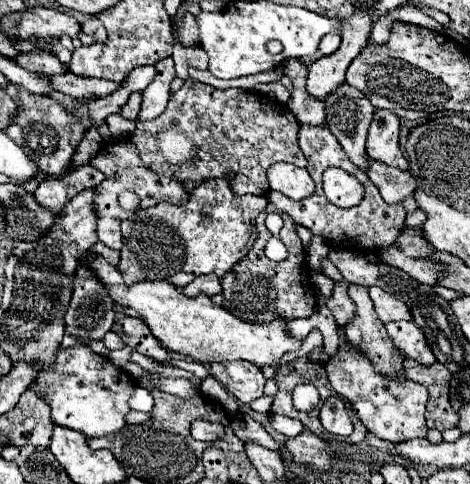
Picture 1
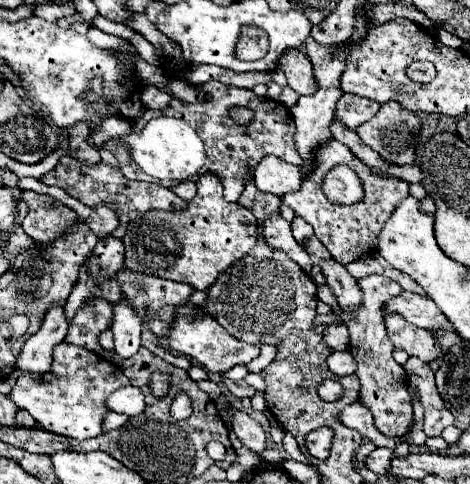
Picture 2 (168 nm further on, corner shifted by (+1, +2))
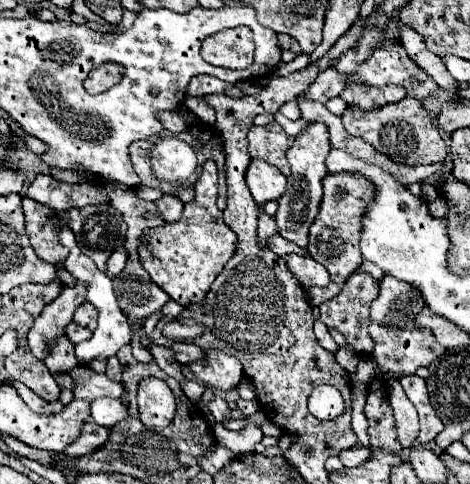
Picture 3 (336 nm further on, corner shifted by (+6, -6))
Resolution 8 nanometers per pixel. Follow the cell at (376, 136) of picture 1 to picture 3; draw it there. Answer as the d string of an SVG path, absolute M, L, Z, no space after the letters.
M404 98L396 104L386 104L372 112L358 112L358 110L346 108L346 112L342 114L342 124L348 134L366 140L380 154L388 156L394 162L402 162L408 166L438 164L448 154L446 144L440 138L438 130L432 126L428 112L424 110L424 106L418 100L412 100L412 98Z

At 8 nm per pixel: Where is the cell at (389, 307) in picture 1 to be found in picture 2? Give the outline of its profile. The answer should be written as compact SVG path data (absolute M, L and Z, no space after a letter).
M401 292L399 296L391 298L391 302L385 306L385 312L397 312L407 322L415 324L417 328L453 330L449 320L435 306L435 302L429 300L429 296L417 296L413 292Z

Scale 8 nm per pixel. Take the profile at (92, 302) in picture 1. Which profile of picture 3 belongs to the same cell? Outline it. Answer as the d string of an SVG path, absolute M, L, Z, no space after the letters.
M120 246L118 250L114 250L112 252L112 256L108 258L108 262L106 262L106 274L110 274L110 276L116 276L116 274L120 274L122 272L122 268L124 268L124 264L126 264L126 248L124 246Z

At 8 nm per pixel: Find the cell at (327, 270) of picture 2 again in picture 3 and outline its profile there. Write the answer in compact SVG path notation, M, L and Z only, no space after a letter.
M290 254L286 256L286 264L290 268L290 272L306 286L320 286L324 288L330 282L330 276L326 272L326 268L318 262L314 262L308 256L298 256L298 254Z

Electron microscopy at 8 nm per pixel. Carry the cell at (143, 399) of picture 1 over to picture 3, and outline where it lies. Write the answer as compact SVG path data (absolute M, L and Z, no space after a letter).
M98 398L92 402L92 420L100 426L114 426L122 420L126 420L126 416L130 414L130 406L122 402L122 398L118 400L106 400L106 398Z

